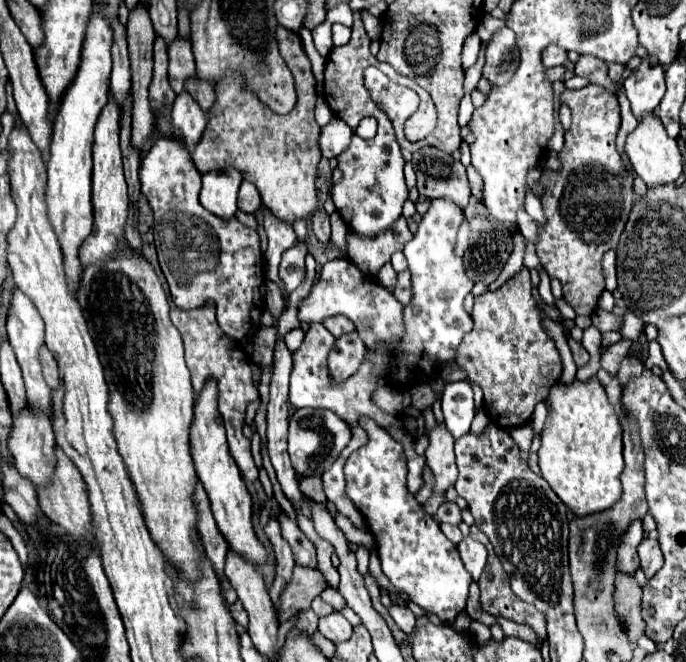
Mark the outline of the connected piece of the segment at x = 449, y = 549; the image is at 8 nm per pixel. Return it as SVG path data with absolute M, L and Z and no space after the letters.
M362 418L360 424L368 432L368 444L352 452L344 466L346 492L376 536L382 572L414 604L438 614L442 622L452 624L456 614L466 608L472 576L464 568L456 544L442 534L438 522L408 492L402 444L370 418Z

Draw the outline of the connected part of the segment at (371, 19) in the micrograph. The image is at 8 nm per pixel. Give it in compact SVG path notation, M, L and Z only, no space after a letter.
M362 10L361 15L368 36L370 36L372 40L376 40L376 38L380 36L380 32L382 32L382 22L380 22L380 18L372 16L368 10Z

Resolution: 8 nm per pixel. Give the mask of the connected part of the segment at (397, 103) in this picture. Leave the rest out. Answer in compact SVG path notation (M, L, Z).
M370 66L364 72L364 86L370 92L370 98L388 114L396 126L396 134L404 132L404 122L416 112L420 99L409 88L394 84L382 70Z

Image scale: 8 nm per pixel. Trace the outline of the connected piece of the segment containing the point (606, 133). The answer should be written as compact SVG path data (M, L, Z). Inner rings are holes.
M588 84L580 90L566 90L560 100L572 110L572 126L566 130L566 142L560 150L562 168L560 172L546 174L542 180L546 184L546 194L542 198L546 224L540 226L540 242L536 244L536 254L548 272L550 278L558 278L562 282L564 300L576 310L576 314L590 316L596 310L598 298L604 292L604 276L600 260L604 252L618 246L620 234L628 222L628 214L632 210L632 182L626 172L622 158L616 150L616 134L620 128L620 106L612 92L602 86Z

